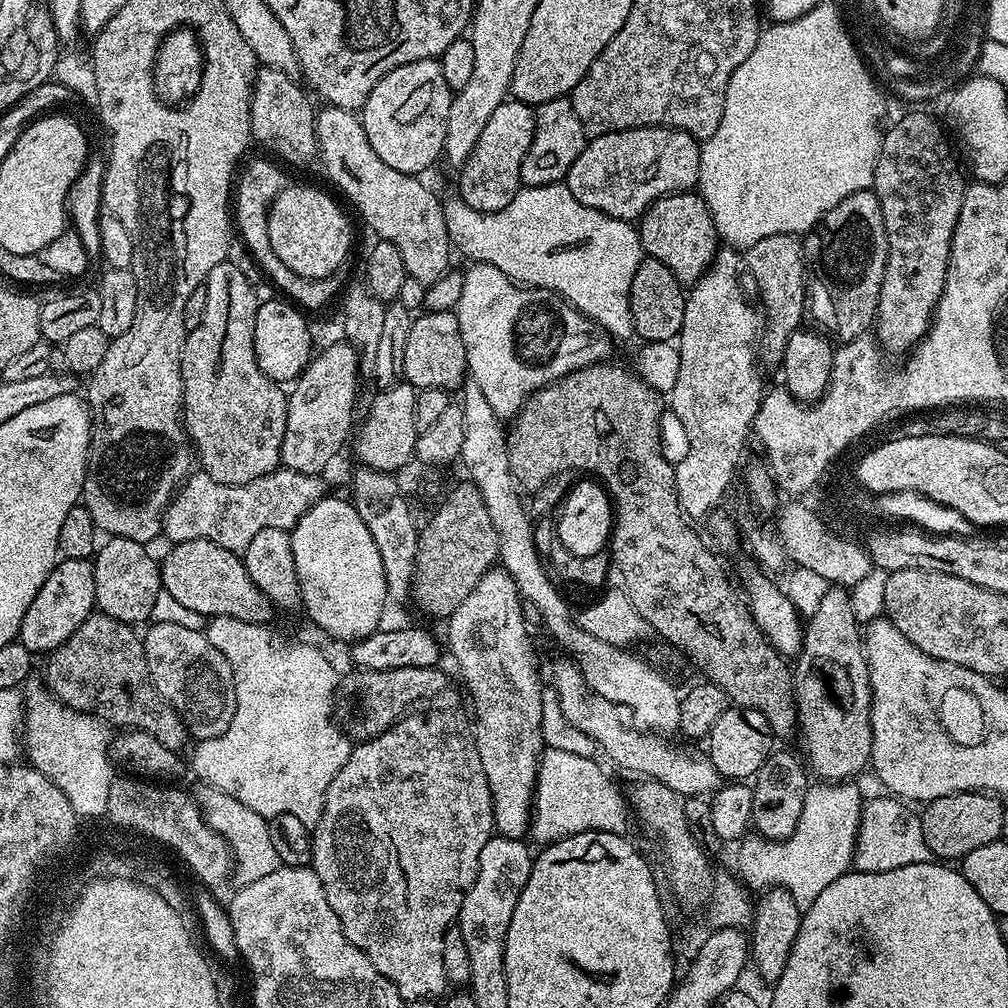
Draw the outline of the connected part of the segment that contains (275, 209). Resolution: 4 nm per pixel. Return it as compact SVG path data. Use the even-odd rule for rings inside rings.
M296 184L293 188L292 185L286 186L276 196L272 209L268 212L268 233L274 254L278 254L278 258L282 258L282 262L294 270L294 274L311 280L336 276L352 248L352 228L348 225L343 210L322 189L307 188L304 184Z

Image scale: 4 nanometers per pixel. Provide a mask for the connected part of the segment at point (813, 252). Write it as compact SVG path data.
M871 190L855 192L829 210L820 223L802 240L806 280L810 285L810 316L829 337L843 342L865 335L876 323L878 298L888 257L888 239L882 218L882 206Z

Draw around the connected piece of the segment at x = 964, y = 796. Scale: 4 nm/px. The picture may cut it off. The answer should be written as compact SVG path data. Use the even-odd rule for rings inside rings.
M959 792L943 796L937 800L927 801L923 805L924 812L919 813L923 837L932 851L933 857L940 862L959 862L970 850L978 850L978 846L986 846L986 842L994 842L1002 837L1002 818L1006 815L1001 797L987 792Z

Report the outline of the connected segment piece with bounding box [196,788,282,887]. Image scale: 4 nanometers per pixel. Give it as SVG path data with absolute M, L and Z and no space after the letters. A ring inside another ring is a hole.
M204 788L196 796L196 801L204 813L204 820L220 837L227 842L233 857L232 882L235 887L244 887L250 882L256 882L259 878L272 874L274 870L282 866L282 862L274 846L271 845L268 820L242 805L236 798L231 798L224 791Z

